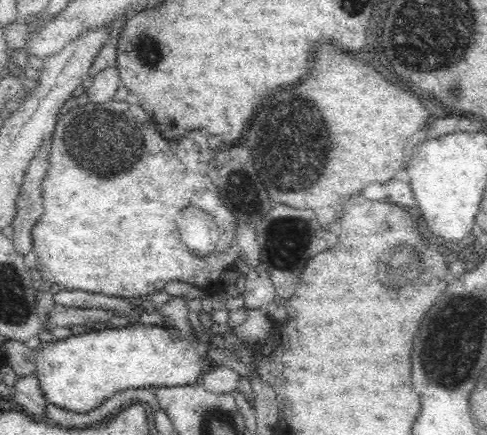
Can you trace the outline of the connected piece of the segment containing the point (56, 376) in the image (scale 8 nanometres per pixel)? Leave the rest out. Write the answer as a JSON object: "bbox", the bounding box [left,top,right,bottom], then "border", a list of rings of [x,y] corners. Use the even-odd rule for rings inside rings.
{"bbox":[36,323,202,414],"border":[[[141,323],[126,327],[107,327],[88,334],[71,335],[66,340],[51,341],[37,351],[36,374],[41,395],[46,403],[53,404],[66,412],[86,414],[100,404],[110,400],[127,388],[172,388],[199,382],[202,375],[202,358],[196,346],[182,338],[174,326],[158,326]]]}

